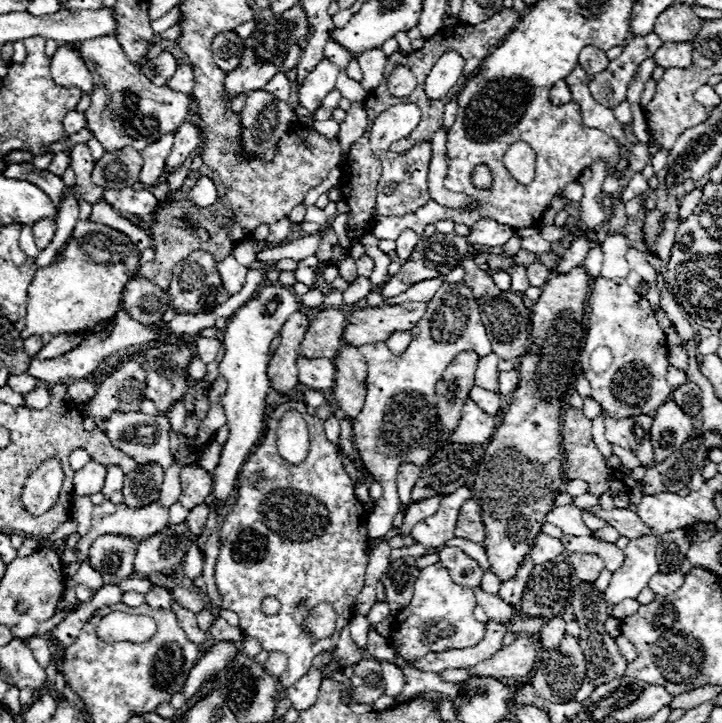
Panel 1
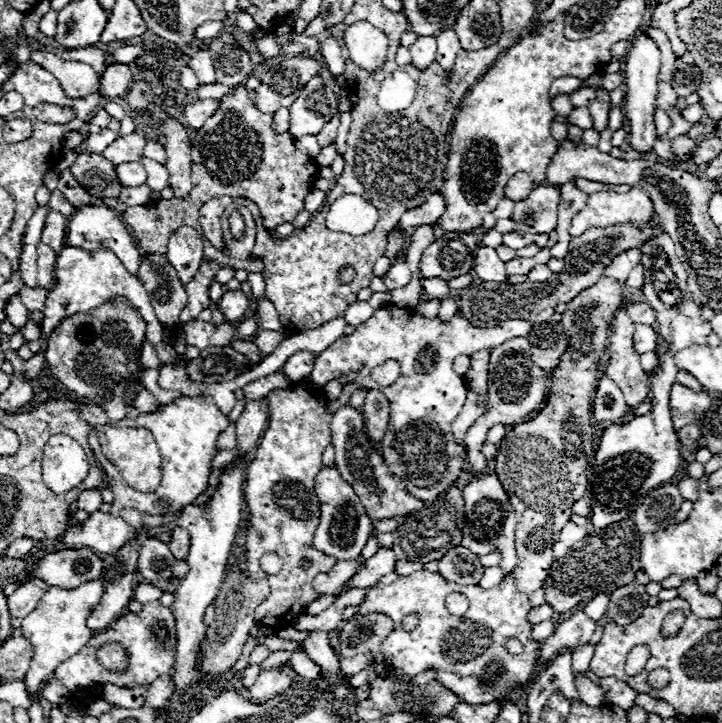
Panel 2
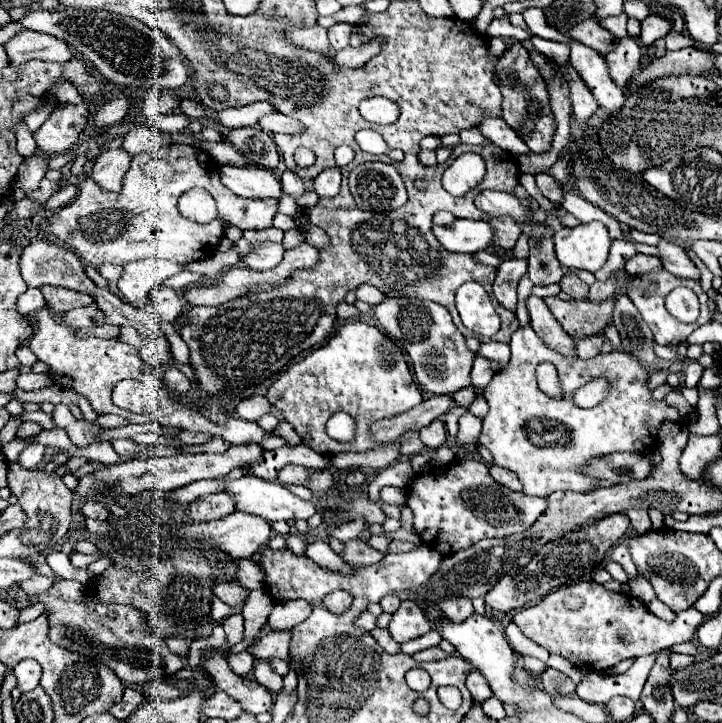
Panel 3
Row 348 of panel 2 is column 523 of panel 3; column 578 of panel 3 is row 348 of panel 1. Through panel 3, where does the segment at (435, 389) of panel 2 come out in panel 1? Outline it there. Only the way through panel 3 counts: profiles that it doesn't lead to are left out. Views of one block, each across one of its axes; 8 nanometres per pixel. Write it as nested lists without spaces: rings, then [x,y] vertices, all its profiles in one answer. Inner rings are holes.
[[[442,282],[442,286],[438,288],[438,292],[434,294],[434,298],[428,304],[428,312],[424,314],[424,318],[412,330],[416,330],[414,338],[412,338],[408,350],[402,356],[394,356],[386,348],[384,342],[364,344],[364,346],[358,348],[362,352],[362,356],[364,356],[364,360],[366,360],[368,376],[366,376],[366,404],[362,408],[362,412],[352,420],[354,448],[358,450],[358,454],[362,458],[362,464],[366,466],[368,474],[372,474],[372,478],[376,482],[380,482],[382,488],[384,488],[382,498],[376,500],[376,510],[368,516],[366,528],[368,528],[368,536],[370,538],[380,538],[388,530],[392,530],[392,522],[394,522],[394,516],[398,514],[398,506],[400,506],[400,500],[396,496],[398,466],[404,464],[404,462],[412,462],[416,466],[424,466],[432,458],[432,454],[436,452],[438,418],[436,418],[434,386],[440,380],[440,374],[464,350],[476,350],[480,357],[492,352],[492,344],[488,340],[488,334],[486,334],[484,324],[480,320],[480,306],[476,304],[474,292],[464,282],[456,282],[456,284]]]

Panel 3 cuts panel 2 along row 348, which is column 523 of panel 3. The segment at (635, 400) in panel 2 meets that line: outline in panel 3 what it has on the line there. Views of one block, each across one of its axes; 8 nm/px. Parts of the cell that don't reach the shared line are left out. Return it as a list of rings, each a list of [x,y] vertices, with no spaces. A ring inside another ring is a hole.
[[[582,582],[552,590],[540,604],[524,608],[514,616],[514,622],[520,626],[526,638],[534,640],[550,654],[564,656],[582,670],[592,668],[596,672],[608,670],[610,666],[626,658],[646,656],[670,648],[678,642],[688,642],[694,638],[694,632],[698,630],[702,620],[704,614],[700,614],[696,608],[688,608],[680,612],[674,622],[664,622],[648,612],[648,608],[636,598],[622,592],[610,592],[596,582]],[[568,594],[576,594],[582,598],[582,606],[578,610],[566,608],[564,598]]]

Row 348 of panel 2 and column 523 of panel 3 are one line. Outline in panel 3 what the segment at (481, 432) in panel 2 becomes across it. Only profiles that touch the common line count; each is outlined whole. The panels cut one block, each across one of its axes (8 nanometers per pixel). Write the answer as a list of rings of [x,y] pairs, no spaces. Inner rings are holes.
[[[456,460],[448,466],[434,466],[414,476],[414,480],[406,486],[408,506],[414,514],[414,530],[422,538],[422,544],[434,548],[442,556],[456,554],[474,546],[482,538],[506,538],[516,532],[524,532],[530,528],[540,514],[548,508],[546,498],[528,496],[524,492],[514,492],[506,486],[500,486],[488,472],[488,464],[480,460]]]

